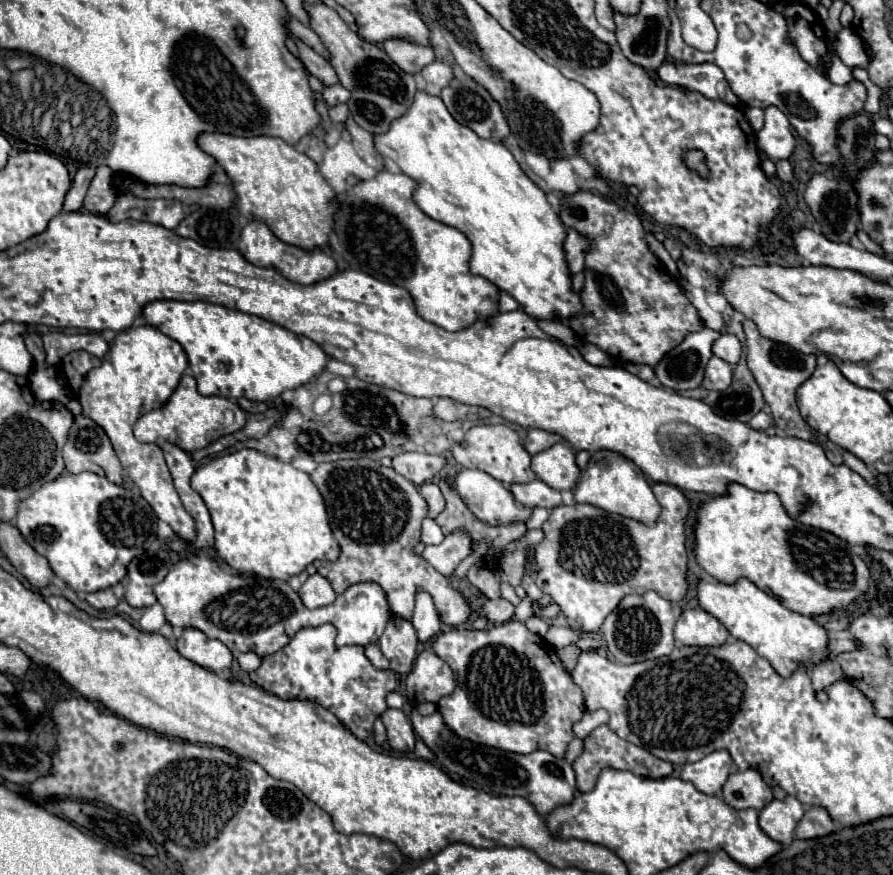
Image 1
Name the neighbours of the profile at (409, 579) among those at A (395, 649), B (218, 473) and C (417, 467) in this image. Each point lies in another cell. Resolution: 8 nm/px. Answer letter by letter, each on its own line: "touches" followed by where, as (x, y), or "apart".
A: touches (401, 616)
B: touches (328, 518)
C: touches (402, 475)

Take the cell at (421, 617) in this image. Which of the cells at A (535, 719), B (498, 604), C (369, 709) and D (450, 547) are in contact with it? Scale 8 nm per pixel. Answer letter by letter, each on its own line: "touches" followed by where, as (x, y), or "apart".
A: touches (435, 636)
B: apart
C: apart
D: apart

